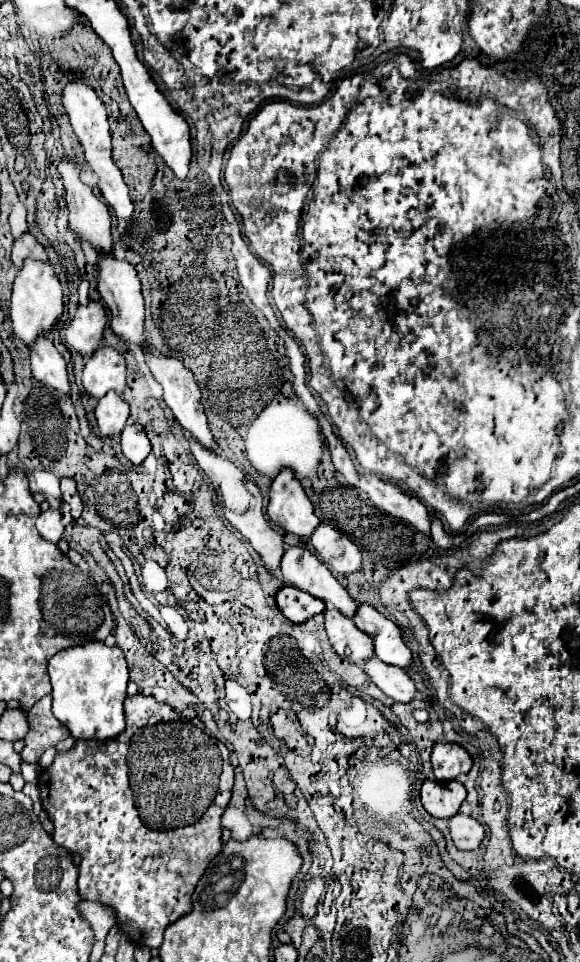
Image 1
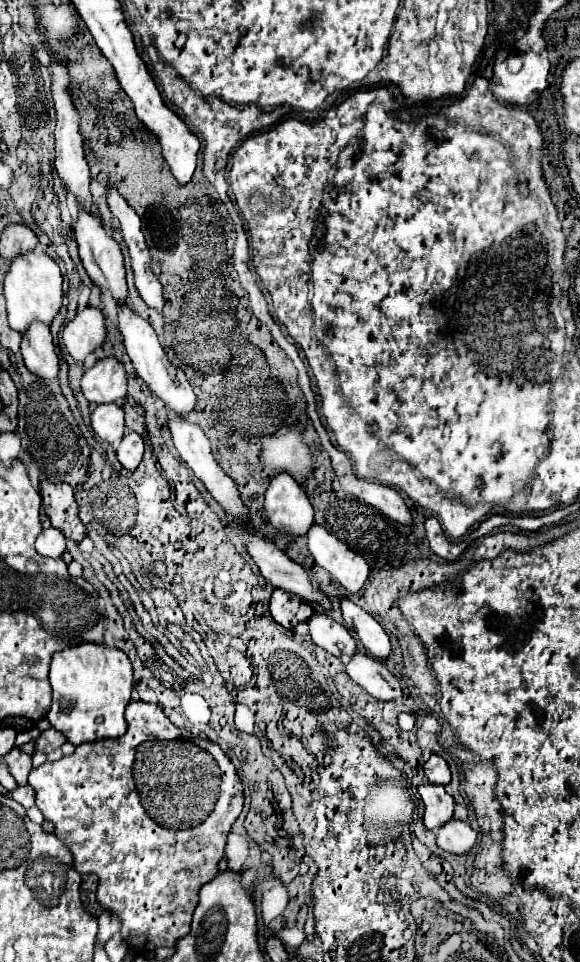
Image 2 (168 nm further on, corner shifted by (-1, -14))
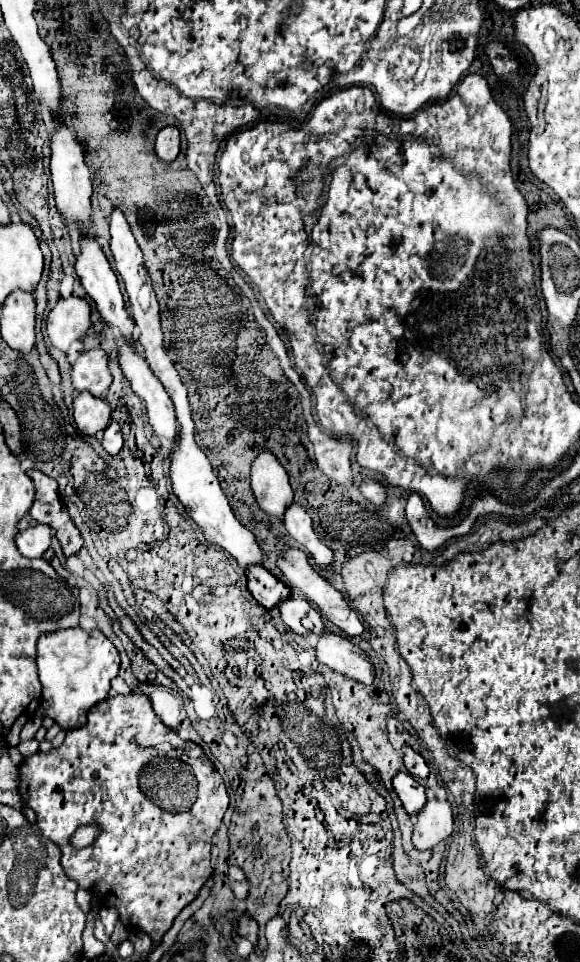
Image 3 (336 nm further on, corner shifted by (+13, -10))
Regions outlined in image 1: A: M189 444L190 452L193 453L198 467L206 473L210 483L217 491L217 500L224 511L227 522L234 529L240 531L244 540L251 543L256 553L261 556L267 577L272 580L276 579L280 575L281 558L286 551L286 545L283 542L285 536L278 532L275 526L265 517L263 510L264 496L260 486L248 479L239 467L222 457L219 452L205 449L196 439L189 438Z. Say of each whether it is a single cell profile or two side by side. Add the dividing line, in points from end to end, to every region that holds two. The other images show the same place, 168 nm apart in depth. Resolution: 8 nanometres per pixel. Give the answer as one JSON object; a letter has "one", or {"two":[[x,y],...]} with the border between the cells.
{"A":"one"}

